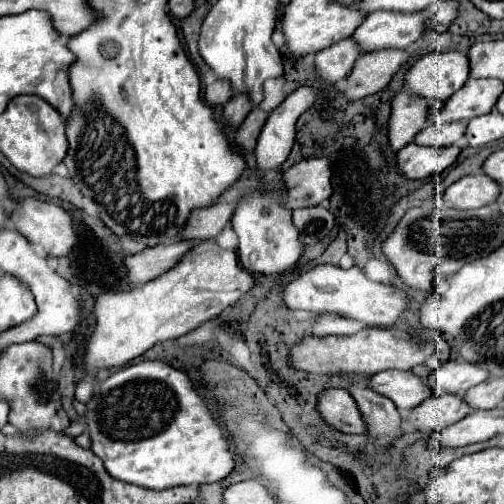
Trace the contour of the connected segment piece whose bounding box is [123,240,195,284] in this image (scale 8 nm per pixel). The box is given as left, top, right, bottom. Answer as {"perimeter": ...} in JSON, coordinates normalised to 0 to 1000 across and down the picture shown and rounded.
{"perimeter":[[[355,476],[339,484],[315,484],[308,492],[288,492],[276,504],[244,512],[244,528],[252,536],[252,560],[288,563],[312,552],[315,544],[343,532],[379,488],[387,488],[383,476]]]}

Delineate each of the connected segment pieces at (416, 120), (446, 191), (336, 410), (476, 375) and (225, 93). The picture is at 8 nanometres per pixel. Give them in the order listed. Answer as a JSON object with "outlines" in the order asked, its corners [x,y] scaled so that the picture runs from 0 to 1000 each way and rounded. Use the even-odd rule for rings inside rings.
{"outlines":[[[[792,183],[776,198],[776,230],[772,230],[772,290],[780,302],[796,298],[812,282],[819,282],[823,266],[847,250],[851,234],[851,198],[831,190]]],[[[931,345],[895,365],[891,373],[879,373],[871,389],[863,393],[867,413],[903,413],[903,417],[938,417],[958,413],[982,401],[990,389],[994,369],[982,365],[962,345]]],[[[645,770],[629,786],[629,813],[657,841],[657,849],[677,853],[685,861],[724,861],[720,825],[708,813],[704,794],[688,774],[677,770]]],[[[887,718],[875,734],[859,738],[851,746],[851,766],[859,782],[919,782],[927,770],[938,770],[942,762],[954,762],[966,754],[970,742],[958,726],[935,722],[935,718]]],[[[431,159],[427,167],[419,167],[419,171],[411,171],[407,175],[407,202],[419,210],[419,214],[427,214],[427,210],[442,210],[454,194],[458,194],[458,171],[450,167],[450,163],[442,163],[442,159]]]]}

